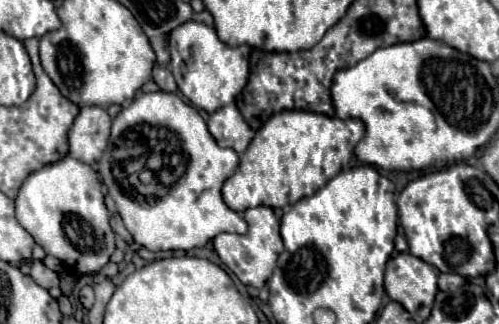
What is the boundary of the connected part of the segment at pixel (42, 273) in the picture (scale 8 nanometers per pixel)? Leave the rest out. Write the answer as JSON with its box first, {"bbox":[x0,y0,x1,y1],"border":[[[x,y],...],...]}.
{"bbox":[29,261,59,289],"border":[[[33,261],[29,275],[31,275],[33,281],[35,281],[37,285],[41,285],[43,289],[51,289],[51,287],[57,287],[57,285],[59,285],[57,273],[51,271],[51,269],[47,269],[47,267],[43,265],[43,261]]]}

